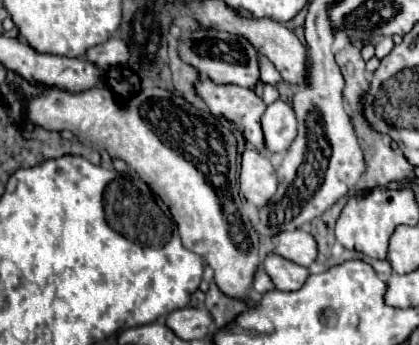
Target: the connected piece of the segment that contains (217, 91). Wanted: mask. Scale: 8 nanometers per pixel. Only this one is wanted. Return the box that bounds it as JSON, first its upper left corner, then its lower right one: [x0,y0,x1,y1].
[197,77,267,153]

